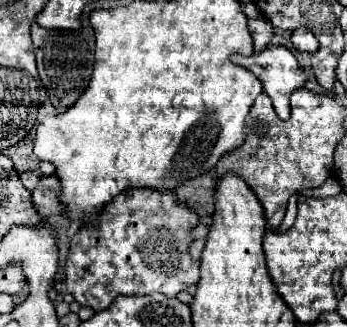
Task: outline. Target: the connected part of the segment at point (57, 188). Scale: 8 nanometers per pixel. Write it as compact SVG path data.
M41 177L41 181L37 183L37 187L31 191L31 199L33 199L33 207L35 211L47 219L55 213L61 213L63 205L59 203L59 195L61 195L61 183L57 183L57 177Z

